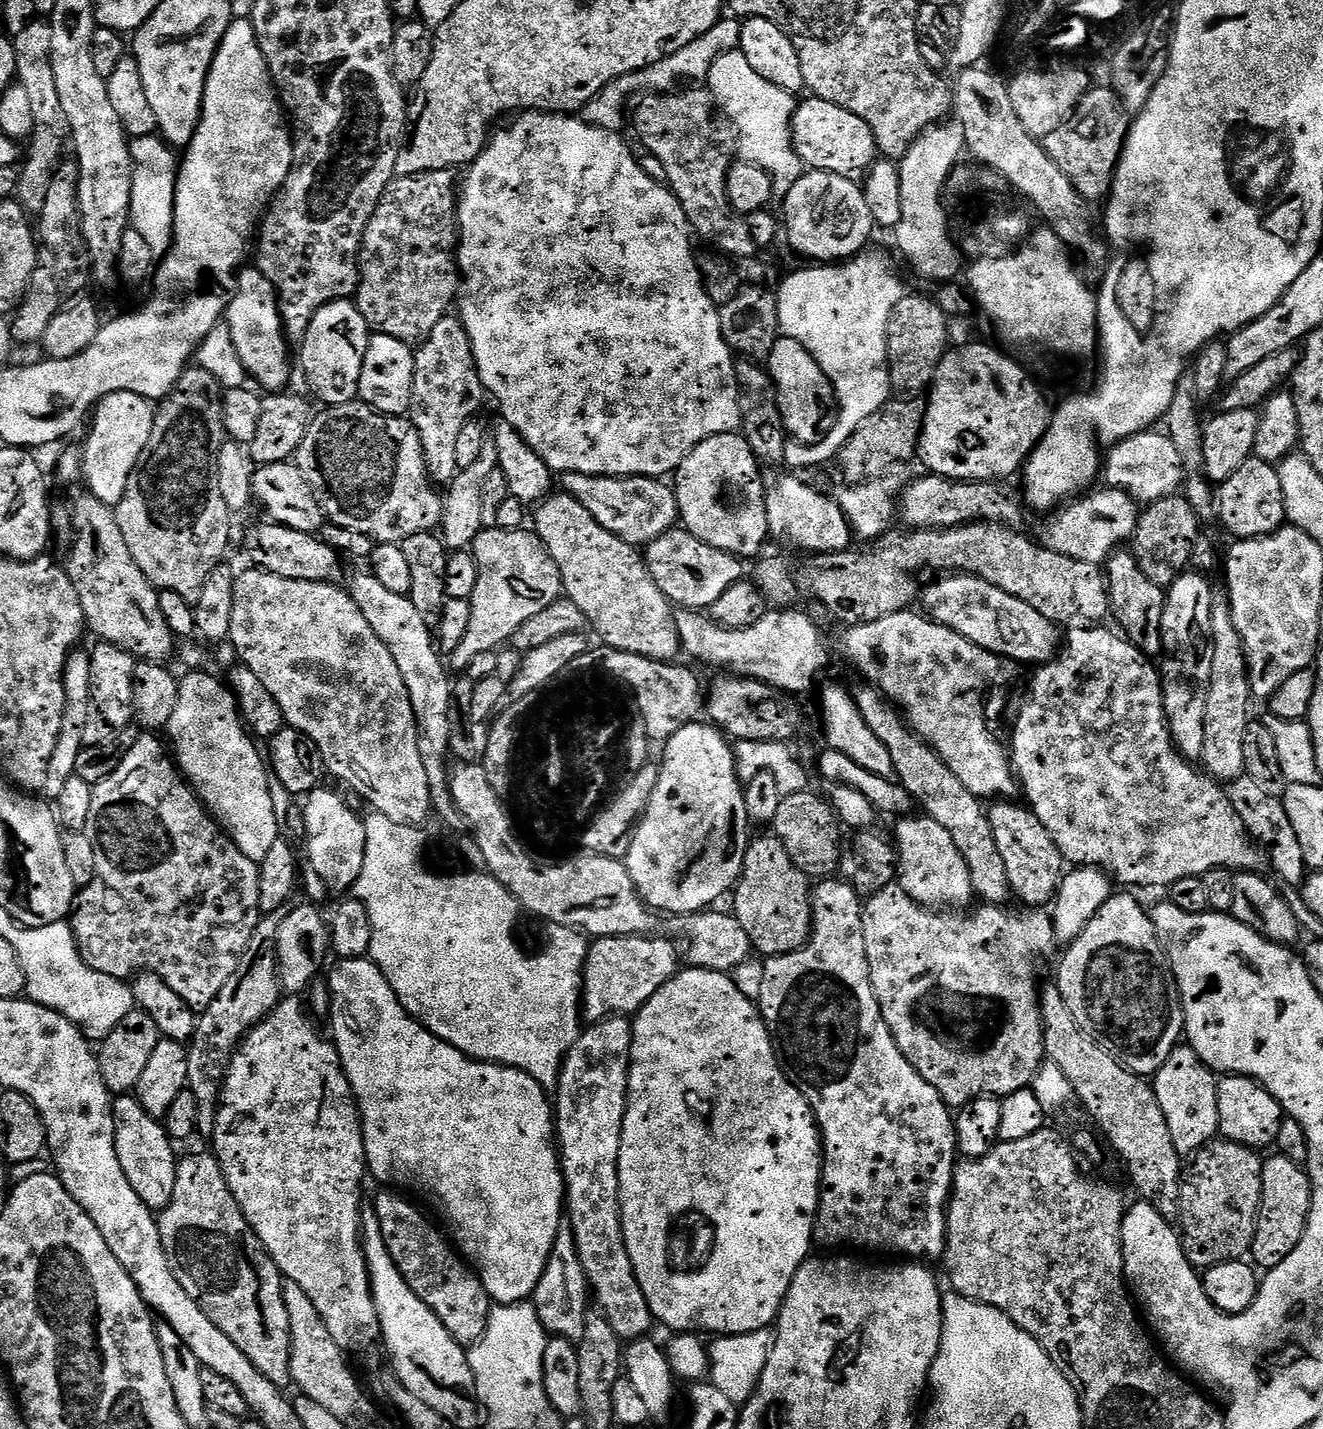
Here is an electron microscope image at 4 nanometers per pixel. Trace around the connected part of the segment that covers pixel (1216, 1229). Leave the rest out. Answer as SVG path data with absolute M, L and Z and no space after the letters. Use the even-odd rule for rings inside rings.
M1223 1138L1213 1140L1187 1161L1181 1178L1178 1235L1180 1243L1184 1245L1186 1258L1193 1268L1207 1270L1222 1262L1247 1257L1251 1253L1256 1219L1260 1217L1263 1169L1264 1160L1257 1149L1247 1148Z

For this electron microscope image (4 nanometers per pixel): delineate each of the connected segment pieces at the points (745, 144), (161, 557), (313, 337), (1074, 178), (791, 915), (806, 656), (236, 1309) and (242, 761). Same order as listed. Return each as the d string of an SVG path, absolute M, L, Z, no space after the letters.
M739 50L722 53L709 70L707 91L738 133L738 152L754 166L762 166L772 176L772 194L783 202L788 191L804 176L806 171L796 147L792 144L792 115L796 112L797 97L791 92L766 82Z
M189 366L184 369L184 373L178 378L176 387L172 389L171 394L159 401L154 418L154 430L150 434L150 442L146 442L146 450L142 450L142 454L126 482L126 494L122 494L122 498L114 506L116 521L122 529L122 534L126 537L126 546L130 550L138 570L142 570L142 574L146 574L146 578L160 592L179 594L181 598L186 598L186 602L191 605L196 605L198 602L208 575L225 559L224 555L228 552L228 543L232 540L234 513L228 509L226 502L222 499L222 490L218 490L218 470L216 469L216 453L222 450L226 439L221 395L222 389L214 378L214 374L210 374L206 369L199 366Z
M351 299L335 300L316 311L314 318L308 323L308 328L304 331L303 337L299 341L299 344L301 344L298 368L299 371L300 368L304 371L304 376L308 379L308 388L321 400L321 405L350 404L359 397L362 362L366 358L369 339L370 329L366 318L362 318L362 314Z
M1092 86L1080 99L1079 106L1072 111L1067 122L1043 137L1042 143L1046 154L1066 174L1082 198L1089 202L1103 201L1111 193L1112 179L1128 140L1129 127L1130 115L1124 109L1119 94L1108 86Z
M768 830L765 836L753 835L744 851L744 868L734 885L731 911L742 922L746 938L761 957L781 956L798 950L812 935L813 881L786 854L782 838Z
M680 610L674 617L680 647L694 659L740 678L761 680L781 693L797 694L817 687L816 679L828 664L828 644L806 613L792 611L796 610L769 610L754 626L745 628L723 628L700 610Z
M207 1151L197 1156L188 1156L176 1166L174 1182L174 1198L159 1213L158 1223L162 1234L162 1250L166 1250L166 1258L170 1262L170 1270L174 1270L174 1278L202 1306L202 1314L270 1378L270 1382L281 1386L292 1379L290 1374L290 1318L284 1305L284 1277L278 1266L270 1258L268 1251L262 1246L258 1234L246 1222L234 1194L230 1194L230 1186L222 1174L222 1166L215 1155Z
M189 671L187 675L188 677L180 680L178 706L174 706L174 718L170 718L166 729L170 744L172 739L174 759L184 773L184 779L196 789L204 807L212 813L216 823L227 832L238 850L242 850L242 854L246 854L246 858L250 858L255 864L260 864L262 858L266 858L266 853L274 847L274 842L282 836L267 786L269 769L266 767L266 760L258 754L253 737L240 719L236 697L231 691L225 685L223 688L215 680L217 677L213 673Z

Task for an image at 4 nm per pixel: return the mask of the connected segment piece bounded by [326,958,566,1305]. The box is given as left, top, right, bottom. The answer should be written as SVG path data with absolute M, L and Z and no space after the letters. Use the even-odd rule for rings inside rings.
M371 959L340 960L337 968L326 977L330 997L330 1017L332 1016L332 1032L330 1039L336 1045L336 1053L340 1056L340 1065L344 1068L346 1078L356 1098L356 1106L360 1110L360 1123L364 1126L364 1158L367 1171L380 1186L391 1186L396 1190L417 1192L425 1196L436 1207L438 1215L444 1219L443 1227L461 1256L471 1267L476 1269L482 1286L486 1286L486 1294L497 1305L518 1304L527 1301L538 1287L543 1272L546 1270L547 1259L550 1258L554 1246L555 1235L566 1212L564 1202L564 1172L560 1169L560 1153L558 1137L554 1123L554 1104L549 1093L530 1074L517 1068L507 1068L504 1064L488 1064L484 1060L475 1060L462 1050L442 1042L430 1030L426 1030L398 1002L394 990L390 990L390 982L373 964Z

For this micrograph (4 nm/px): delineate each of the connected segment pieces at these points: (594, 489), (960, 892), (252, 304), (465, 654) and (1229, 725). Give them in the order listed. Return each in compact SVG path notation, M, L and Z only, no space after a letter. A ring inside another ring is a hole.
M566 472L562 480L563 491L582 502L582 506L594 514L598 526L606 526L610 534L622 538L622 542L627 544L652 544L662 534L673 531L680 520L680 507L673 485L663 479L654 476L591 476Z
M909 814L897 819L894 847L898 861L898 883L914 902L933 910L964 910L977 895L966 858L958 854L954 838L934 818L923 814Z
M259 270L251 271L241 271L235 277L236 293L227 301L226 323L245 373L251 379L253 376L264 390L278 392L289 387L288 379L292 376L292 368L294 372L293 361L292 364L288 361L289 341L286 339L284 321L280 318L280 301L276 298L274 286L264 279Z
M488 526L478 534L470 551L478 562L480 577L471 598L470 626L450 654L453 673L463 673L478 654L503 649L522 622L534 618L534 614L546 610L550 602L562 596L558 566L554 566L554 558L550 558L544 543L531 531Z
M1218 598L1211 610L1212 649L1214 650L1209 701L1206 704L1205 741L1201 761L1205 771L1220 782L1231 782L1245 771L1246 730L1252 723L1250 708L1254 705L1248 659L1242 646L1241 635L1233 622L1232 605Z

